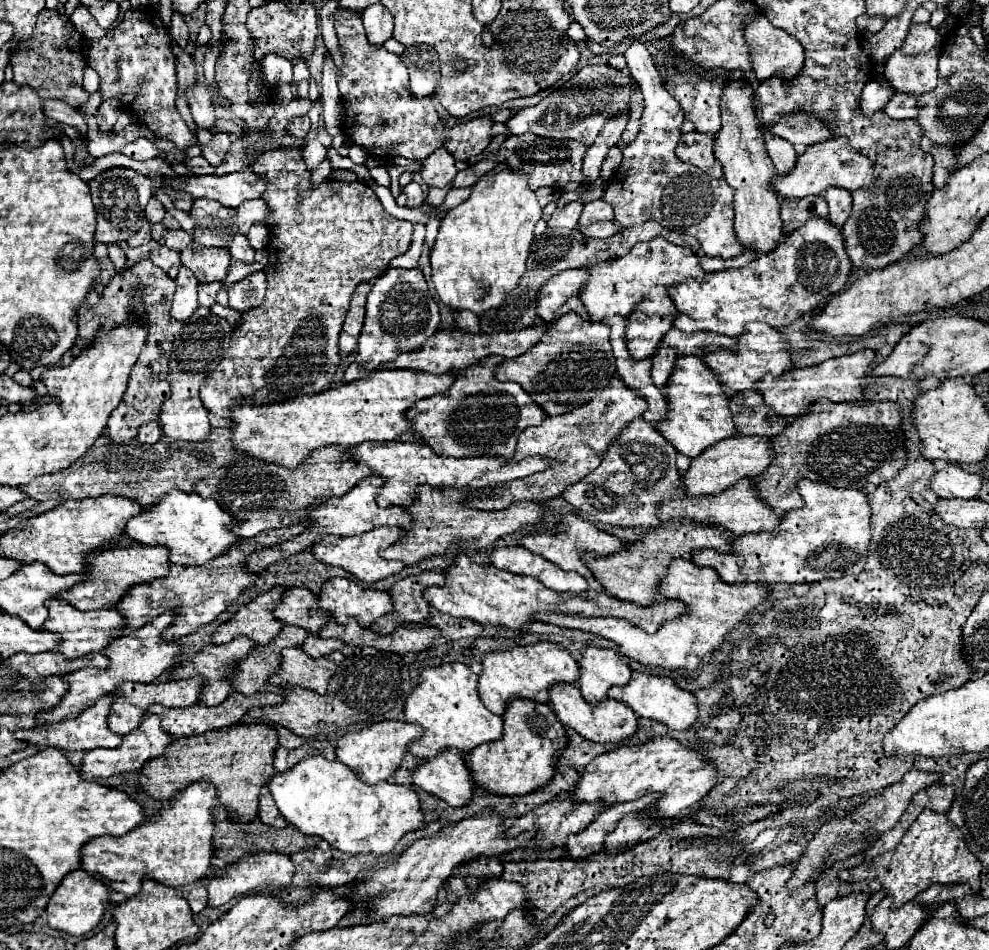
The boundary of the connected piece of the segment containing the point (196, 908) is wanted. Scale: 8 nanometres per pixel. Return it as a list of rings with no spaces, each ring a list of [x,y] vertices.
[[[195,885],[189,895],[187,895],[187,901],[189,901],[189,907],[193,913],[199,913],[207,907],[207,889],[205,885]]]

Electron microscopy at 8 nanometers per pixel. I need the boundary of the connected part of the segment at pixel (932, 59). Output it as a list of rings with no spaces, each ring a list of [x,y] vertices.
[[[939,49],[927,51],[925,55],[905,55],[903,51],[895,51],[885,67],[887,81],[899,93],[923,95],[937,87],[937,59]]]

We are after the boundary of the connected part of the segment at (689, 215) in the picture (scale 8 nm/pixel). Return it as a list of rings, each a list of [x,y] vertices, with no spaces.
[[[631,41],[625,59],[645,97],[645,111],[641,115],[639,135],[623,149],[623,163],[609,179],[603,201],[613,205],[615,221],[623,227],[655,219],[669,231],[697,237],[701,243],[701,255],[721,259],[741,255],[745,247],[741,247],[733,229],[731,187],[723,179],[713,179],[701,169],[677,159],[675,147],[681,137],[685,113],[681,111],[681,105],[665,91],[663,77],[659,75],[647,47],[641,41]]]

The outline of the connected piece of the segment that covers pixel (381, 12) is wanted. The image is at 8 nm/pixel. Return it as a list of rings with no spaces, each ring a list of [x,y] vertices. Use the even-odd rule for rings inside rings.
[[[381,3],[367,7],[361,17],[369,43],[383,45],[387,39],[393,37],[393,15]]]

